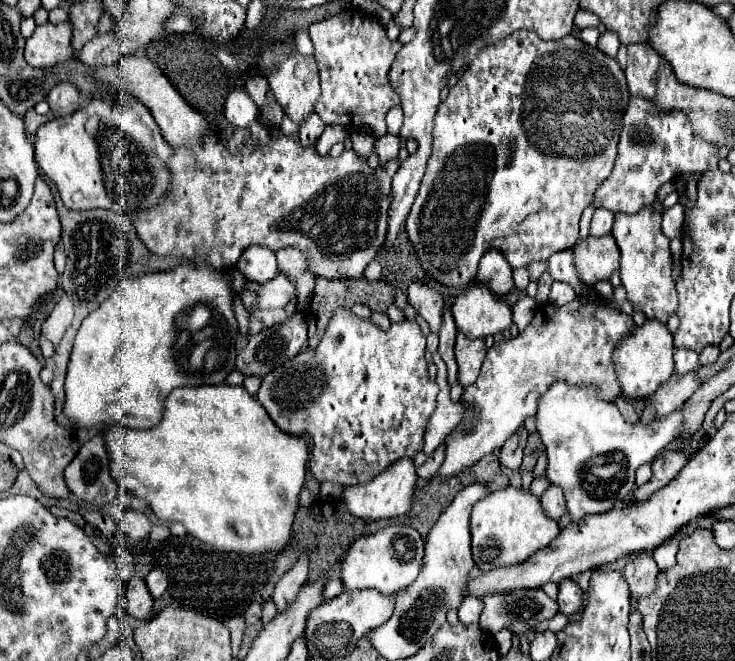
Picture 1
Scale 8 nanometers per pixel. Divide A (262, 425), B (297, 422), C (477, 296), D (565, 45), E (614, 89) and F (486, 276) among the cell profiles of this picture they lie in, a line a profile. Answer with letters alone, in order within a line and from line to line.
A
B
C
D E
F

